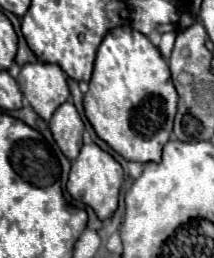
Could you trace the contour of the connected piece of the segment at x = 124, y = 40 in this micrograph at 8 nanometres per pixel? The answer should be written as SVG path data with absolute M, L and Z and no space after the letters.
M132 26L110 30L98 48L94 74L90 78L90 90L84 94L84 112L98 138L102 138L114 152L118 152L128 162L142 162L142 164L160 162L162 148L172 134L176 104L178 104L178 94L174 90L168 64L160 56L158 48L154 48L152 42L144 34L136 32Z

